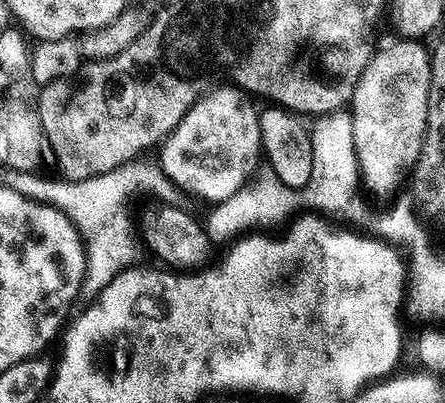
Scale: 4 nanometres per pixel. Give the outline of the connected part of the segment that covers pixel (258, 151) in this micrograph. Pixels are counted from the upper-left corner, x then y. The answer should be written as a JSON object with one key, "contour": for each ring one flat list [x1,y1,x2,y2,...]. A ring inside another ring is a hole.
{"contour":[[221,86,219,88,212,89,207,96,201,96,198,103,181,118,178,127,169,134,167,140,163,141,162,147,159,149,159,152,161,151,160,158,158,157,158,165,161,170,172,181,173,185,179,189,179,191,181,188,182,191,189,192,190,195,197,196,200,200,221,202,230,198,230,196,239,191,239,189,243,187,248,180,252,179,262,160,262,145,260,143,260,118,257,109,252,109,251,102,253,103,253,101,249,99,245,93,241,92,239,88,235,86]]}

